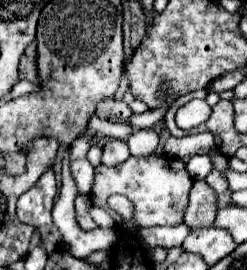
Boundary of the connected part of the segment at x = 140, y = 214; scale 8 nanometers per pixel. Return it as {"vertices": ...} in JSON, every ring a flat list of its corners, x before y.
{"vertices":[[130,156,124,164,118,166,98,166,92,186,92,204,106,210,116,224,122,222,122,216,108,206,112,194,124,194,134,204,134,222,136,226,178,226,184,222,184,212,188,208,188,192,194,180,186,170,186,164,178,158,166,156]]}

